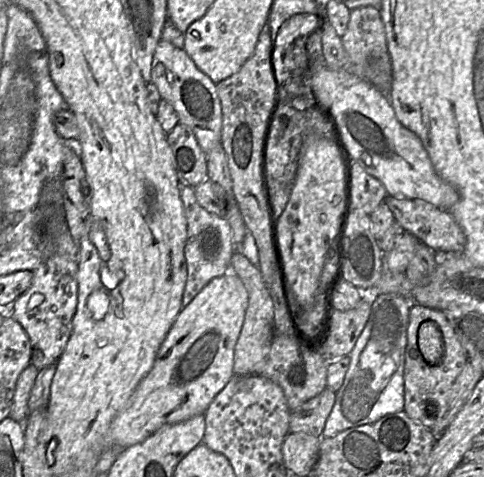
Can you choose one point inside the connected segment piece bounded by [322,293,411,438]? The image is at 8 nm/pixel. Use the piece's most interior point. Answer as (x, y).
(373, 387)

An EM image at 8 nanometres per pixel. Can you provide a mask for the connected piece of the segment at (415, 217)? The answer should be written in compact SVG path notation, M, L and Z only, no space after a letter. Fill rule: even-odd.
M390 195L387 196L384 203L392 211L396 222L403 227L404 232L413 234L420 242L433 249L435 252L462 252L464 250L466 245L465 234L449 211L437 208L421 199L408 199Z

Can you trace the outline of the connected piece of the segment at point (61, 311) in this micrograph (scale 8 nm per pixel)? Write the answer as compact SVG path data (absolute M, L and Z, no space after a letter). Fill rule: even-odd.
M54 254L46 258L32 273L29 289L14 301L9 315L27 333L31 343L30 363L41 371L57 363L70 338L78 303L78 261Z

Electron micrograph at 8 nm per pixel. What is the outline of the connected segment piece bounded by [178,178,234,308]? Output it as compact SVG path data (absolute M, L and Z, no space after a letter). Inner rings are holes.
M178 178L178 189L187 221L187 240L184 255L187 265L187 280L182 296L182 307L186 307L196 295L214 278L230 271L234 254L232 228L227 219L206 211L196 200L194 188L183 184Z

